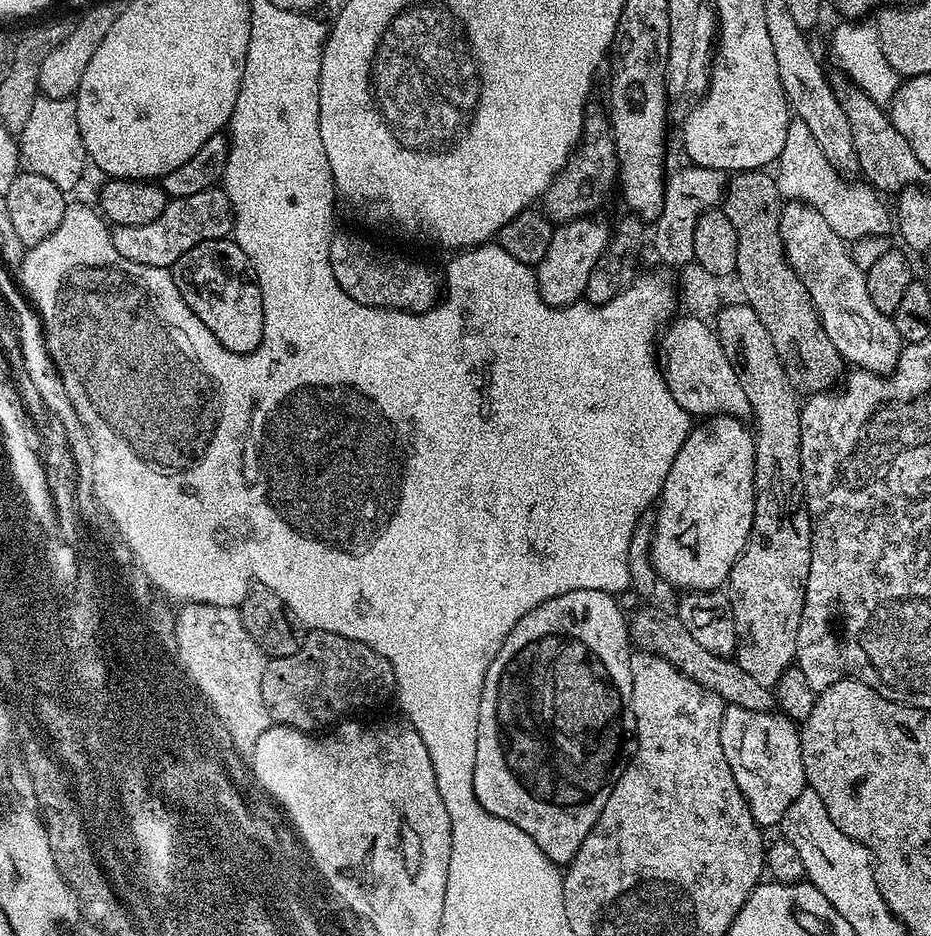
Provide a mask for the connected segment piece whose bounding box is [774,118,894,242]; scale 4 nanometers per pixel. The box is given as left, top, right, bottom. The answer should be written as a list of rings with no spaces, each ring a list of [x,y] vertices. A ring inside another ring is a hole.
[[[795,118],[789,119],[786,142],[782,145],[782,154],[774,165],[774,175],[780,195],[785,201],[797,200],[814,210],[818,210],[818,214],[822,214],[822,218],[826,218],[828,225],[833,228],[834,234],[838,234],[845,242],[864,240],[868,236],[887,237],[891,228],[893,231],[894,220],[890,215],[890,208],[887,208],[880,201],[883,199],[878,195],[876,189],[867,182],[851,184],[848,181],[851,179],[845,178],[841,173],[837,172],[836,167],[826,158],[826,154],[822,154],[822,150],[818,147],[818,142],[814,142],[814,134],[810,134],[810,129],[806,126],[806,122]]]

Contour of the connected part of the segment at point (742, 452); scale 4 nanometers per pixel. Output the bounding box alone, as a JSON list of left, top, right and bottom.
[652,416,756,592]

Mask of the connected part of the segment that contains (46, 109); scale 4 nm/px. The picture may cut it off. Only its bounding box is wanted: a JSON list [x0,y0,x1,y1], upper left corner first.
[19,95,90,194]

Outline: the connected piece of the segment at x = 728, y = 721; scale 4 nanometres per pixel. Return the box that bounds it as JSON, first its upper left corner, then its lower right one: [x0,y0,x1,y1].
[722,704,806,830]

